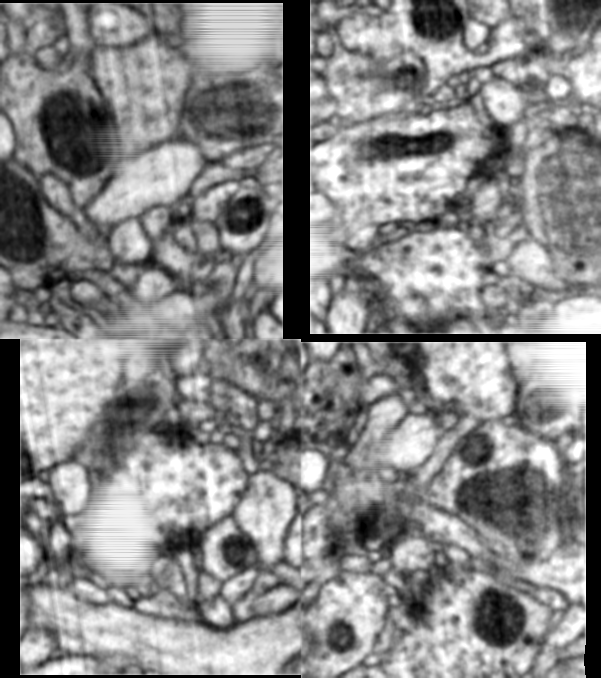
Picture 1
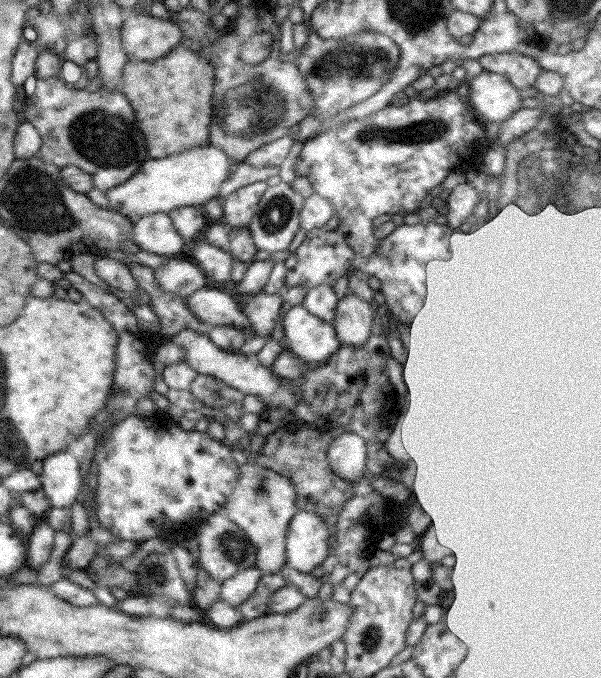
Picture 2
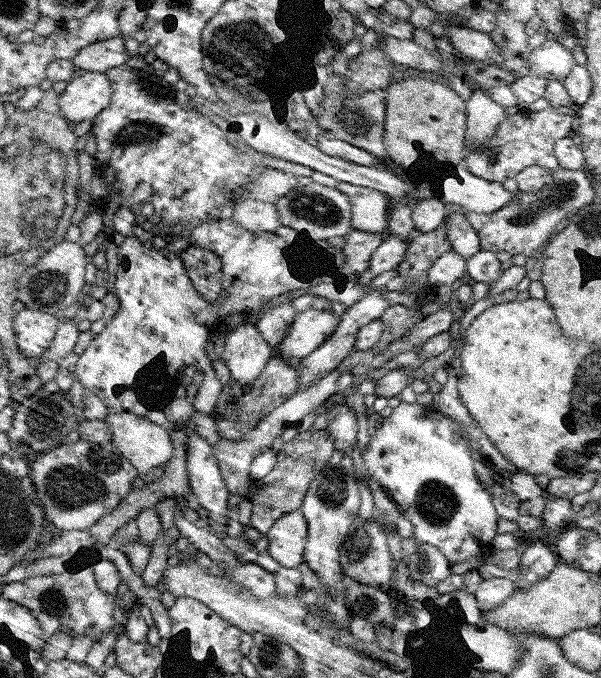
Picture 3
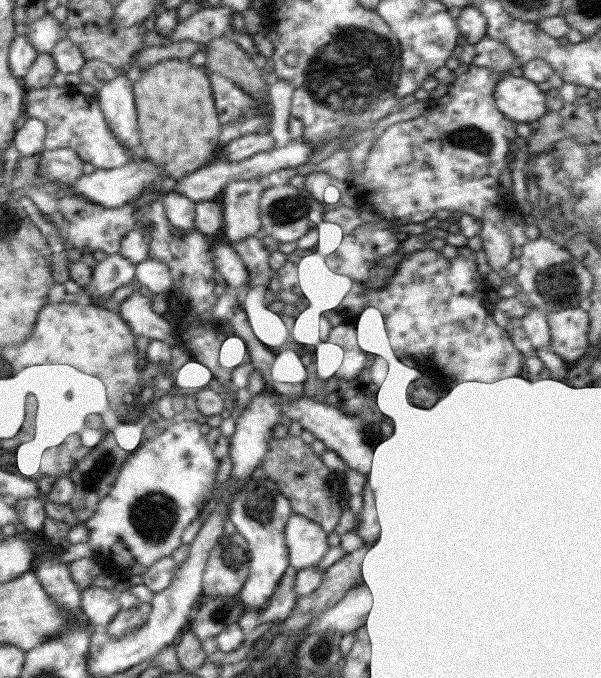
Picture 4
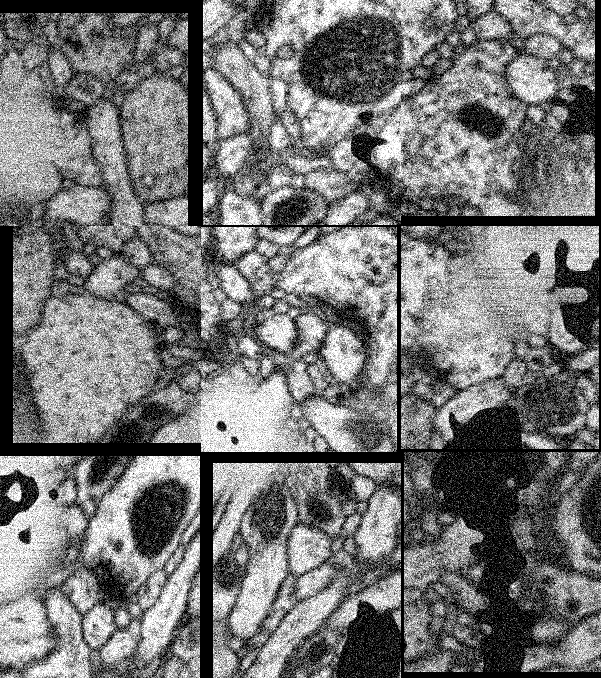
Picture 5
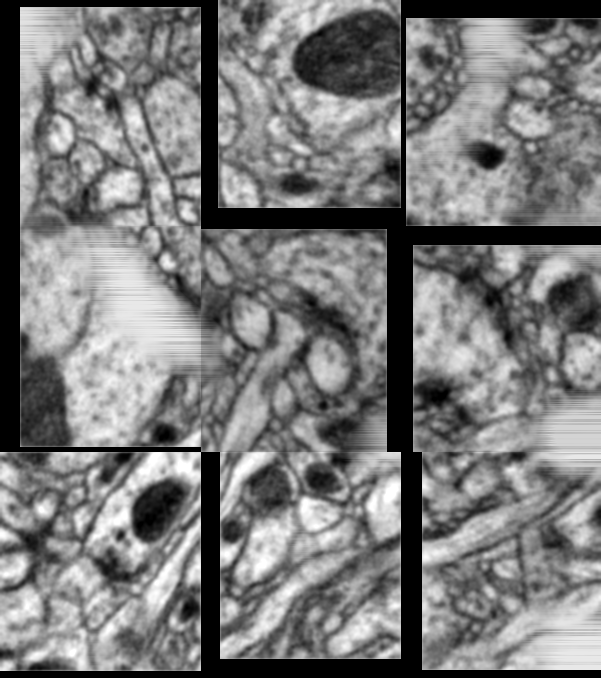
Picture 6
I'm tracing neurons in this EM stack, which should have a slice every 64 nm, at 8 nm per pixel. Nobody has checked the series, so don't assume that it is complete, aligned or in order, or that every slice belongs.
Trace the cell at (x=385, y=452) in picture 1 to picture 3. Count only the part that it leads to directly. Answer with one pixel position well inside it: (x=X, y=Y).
(x=144, y=444)

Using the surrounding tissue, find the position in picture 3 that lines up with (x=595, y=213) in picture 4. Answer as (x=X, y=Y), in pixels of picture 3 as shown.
(x=6, y=217)

